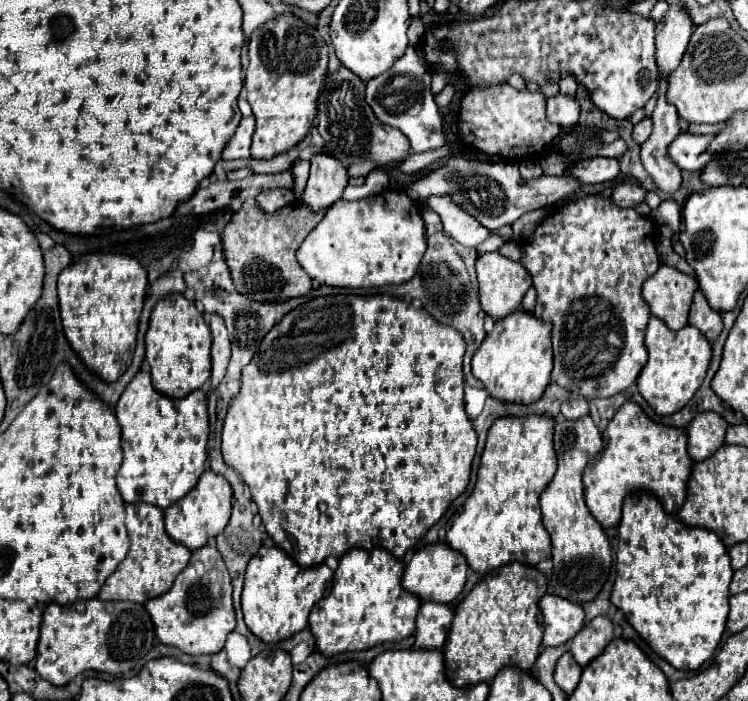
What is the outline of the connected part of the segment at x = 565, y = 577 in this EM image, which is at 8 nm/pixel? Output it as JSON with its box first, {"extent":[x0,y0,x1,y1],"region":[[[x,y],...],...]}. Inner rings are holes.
{"extent":[540,415,612,603],"region":[[[590,415],[580,419],[558,417],[554,425],[554,451],[558,457],[558,471],[540,497],[542,525],[552,537],[552,587],[554,593],[574,603],[592,601],[608,579],[612,565],[612,551],[600,523],[592,517],[584,503],[582,473],[586,463],[602,449],[602,435]]]}

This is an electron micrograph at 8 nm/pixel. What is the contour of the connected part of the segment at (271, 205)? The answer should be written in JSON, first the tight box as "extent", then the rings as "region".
{"extent":[256,189,296,213],"region":[[[268,189],[256,197],[256,203],[258,203],[260,211],[264,211],[264,213],[276,213],[278,209],[282,209],[294,201],[296,201],[296,197],[290,189]]]}

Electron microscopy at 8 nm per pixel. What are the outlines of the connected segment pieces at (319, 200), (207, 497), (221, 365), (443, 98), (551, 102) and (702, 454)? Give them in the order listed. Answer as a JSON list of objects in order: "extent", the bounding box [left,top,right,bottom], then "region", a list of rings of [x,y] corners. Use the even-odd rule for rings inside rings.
[{"extent":[300,155,348,213],"region":[[[316,155],[310,163],[310,177],[300,201],[312,213],[318,213],[332,207],[342,197],[348,185],[348,169],[328,155]]]},{"extent":[164,469,232,551],"region":[[[206,469],[198,479],[196,487],[186,497],[182,497],[164,511],[166,533],[172,537],[172,541],[186,545],[190,551],[196,551],[204,547],[210,539],[214,539],[228,525],[232,511],[230,501],[232,501],[232,489],[228,487],[228,481]]]},{"extent":[210,315,230,389],"region":[[[210,315],[210,331],[212,331],[212,377],[210,389],[216,389],[226,375],[228,359],[230,359],[230,339],[224,329],[224,321],[220,317]]]},{"extent":[435,84,455,107],"region":[[[448,84],[442,90],[442,92],[435,97],[435,101],[439,107],[445,107],[450,104],[454,97],[455,97],[454,85]]]},{"extent":[546,93,580,129],"region":[[[556,93],[554,97],[548,99],[548,111],[546,113],[548,113],[548,119],[550,121],[556,121],[564,129],[570,129],[570,127],[578,125],[580,103],[572,95]]]},{"extent":[688,411,728,461],"region":[[[714,411],[698,413],[688,425],[688,455],[692,461],[704,461],[724,445],[728,423]]]}]

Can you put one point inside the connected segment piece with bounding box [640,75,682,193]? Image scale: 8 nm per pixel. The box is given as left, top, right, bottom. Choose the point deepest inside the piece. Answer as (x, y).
(654, 153)

